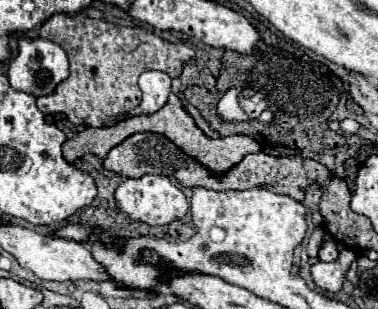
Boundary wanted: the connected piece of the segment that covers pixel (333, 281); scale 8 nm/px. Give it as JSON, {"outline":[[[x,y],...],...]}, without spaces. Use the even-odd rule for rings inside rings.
{"outline":[[[341,249],[341,255],[337,261],[333,263],[315,263],[311,265],[311,277],[313,277],[313,283],[327,291],[327,293],[335,293],[341,289],[343,285],[343,279],[345,279],[345,273],[351,265],[351,261],[355,259],[355,253],[351,249]]]}

